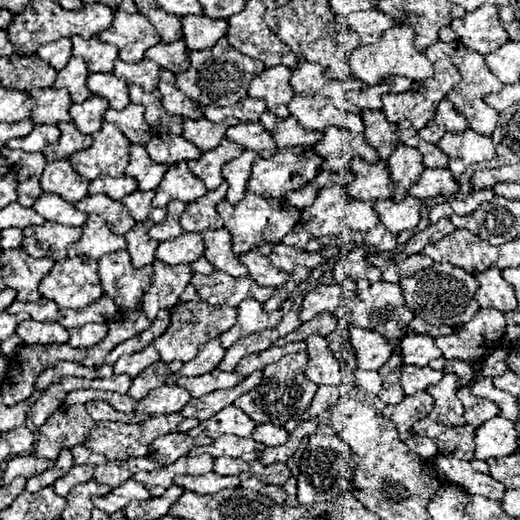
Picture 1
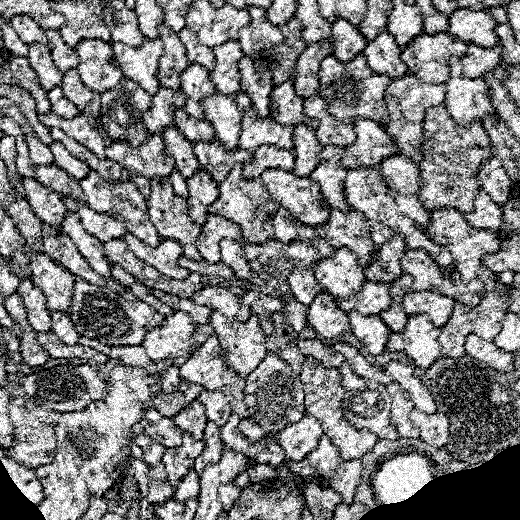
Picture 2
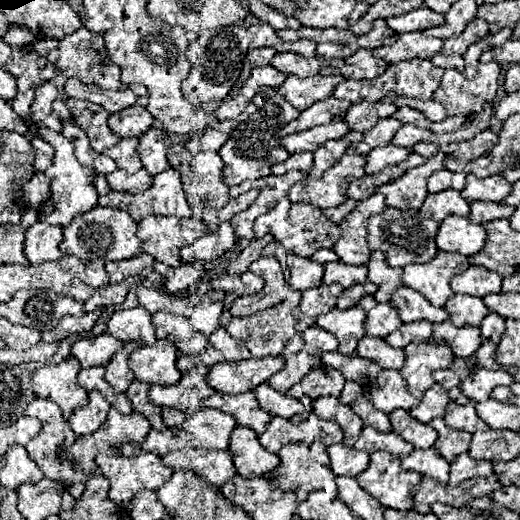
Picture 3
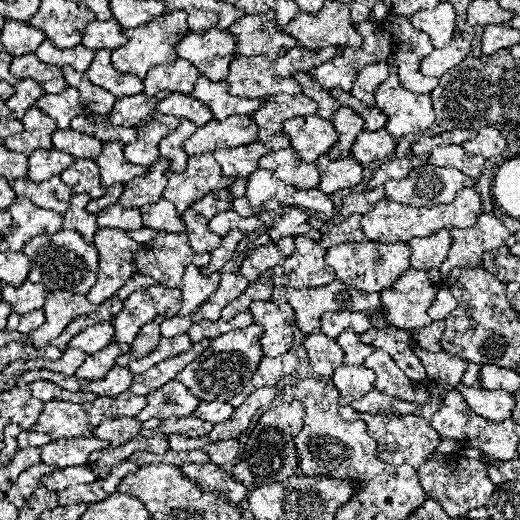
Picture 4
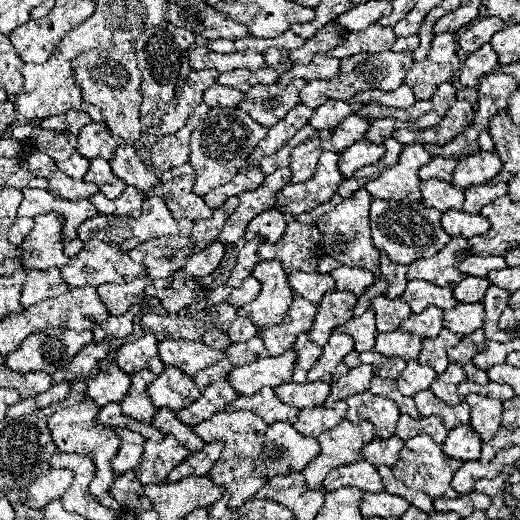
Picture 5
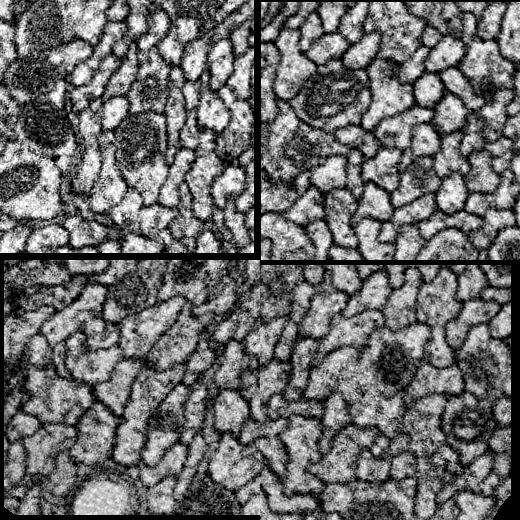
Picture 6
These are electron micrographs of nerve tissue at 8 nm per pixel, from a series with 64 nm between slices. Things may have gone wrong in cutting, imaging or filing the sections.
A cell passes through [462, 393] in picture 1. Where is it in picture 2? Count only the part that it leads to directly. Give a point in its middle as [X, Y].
[189, 487]

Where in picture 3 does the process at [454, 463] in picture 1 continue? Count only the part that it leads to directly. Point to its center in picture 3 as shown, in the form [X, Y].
[42, 45]

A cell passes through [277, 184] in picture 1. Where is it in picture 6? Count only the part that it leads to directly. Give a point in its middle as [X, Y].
[327, 301]

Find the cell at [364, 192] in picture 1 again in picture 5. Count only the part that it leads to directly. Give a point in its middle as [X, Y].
[174, 388]

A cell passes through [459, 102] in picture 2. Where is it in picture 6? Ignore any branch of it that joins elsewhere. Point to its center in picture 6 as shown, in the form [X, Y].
[467, 422]

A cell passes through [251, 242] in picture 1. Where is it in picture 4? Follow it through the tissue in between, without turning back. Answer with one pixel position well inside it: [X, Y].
[204, 175]

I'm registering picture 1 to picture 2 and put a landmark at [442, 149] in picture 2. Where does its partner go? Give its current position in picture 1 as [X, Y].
[306, 29]

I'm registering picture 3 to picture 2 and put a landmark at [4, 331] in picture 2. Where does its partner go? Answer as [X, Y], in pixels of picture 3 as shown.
[293, 26]

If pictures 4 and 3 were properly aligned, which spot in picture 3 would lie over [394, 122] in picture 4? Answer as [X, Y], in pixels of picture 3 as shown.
[68, 374]

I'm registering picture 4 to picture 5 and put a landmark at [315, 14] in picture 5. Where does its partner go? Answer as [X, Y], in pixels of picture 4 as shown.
[116, 485]

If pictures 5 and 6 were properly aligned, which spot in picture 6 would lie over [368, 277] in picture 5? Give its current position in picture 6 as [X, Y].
[340, 159]

